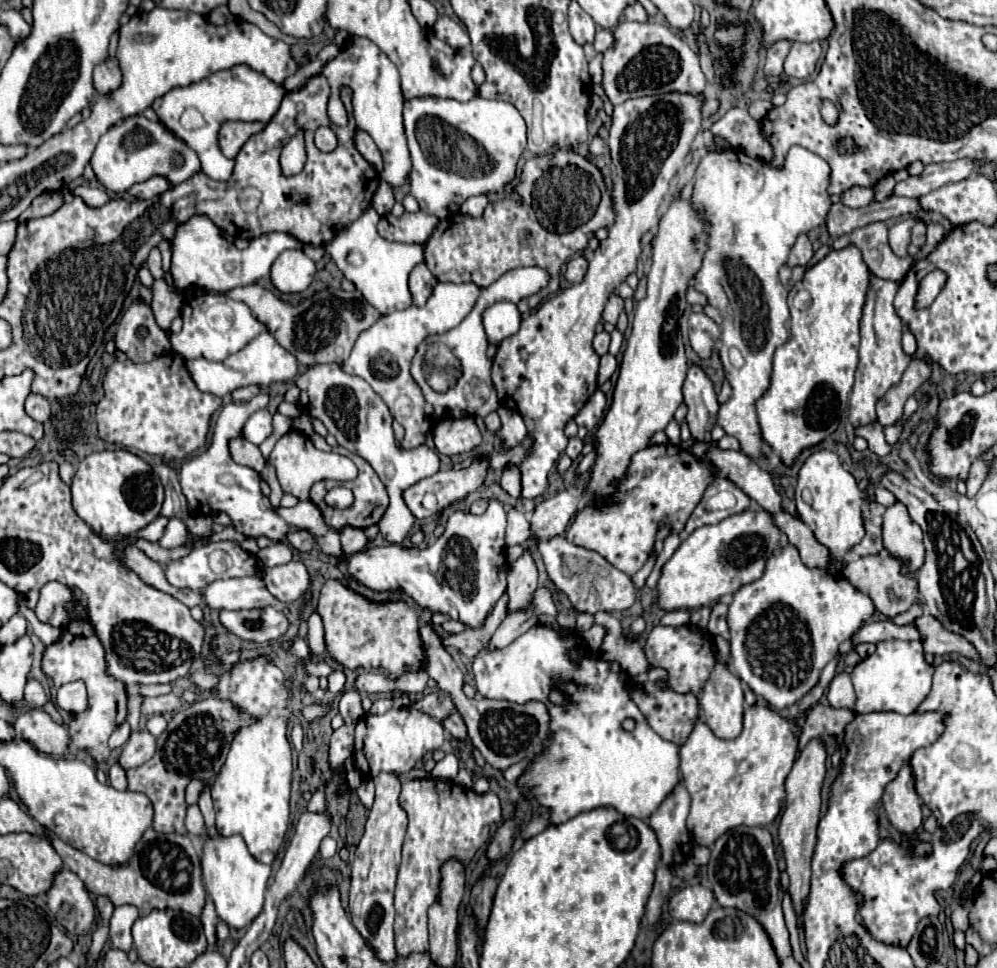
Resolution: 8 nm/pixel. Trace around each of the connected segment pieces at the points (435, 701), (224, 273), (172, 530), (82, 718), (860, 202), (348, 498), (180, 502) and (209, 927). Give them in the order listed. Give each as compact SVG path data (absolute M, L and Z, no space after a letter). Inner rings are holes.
M434 689L428 695L424 695L422 699L414 701L414 707L428 713L428 715L432 715L432 717L436 717L438 721L446 719L450 713L456 711L450 693L446 693L442 689Z
M192 215L186 223L176 227L172 239L170 273L174 279L174 289L184 291L190 287L202 287L214 293L226 293L234 287L252 285L270 273L272 263L286 249L302 249L302 243L286 233L266 233L258 239L252 239L246 249L236 249L234 243L220 235L220 229L206 215Z
M170 519L168 527L164 531L164 537L158 541L162 547L180 547L186 543L186 539L190 539L190 533L186 529L186 525L178 519Z
M74 619L70 621L62 633L60 639L44 649L42 655L42 673L52 680L54 687L60 687L70 681L84 681L88 689L88 703L92 715L72 715L68 719L68 731L70 731L70 747L76 749L88 749L90 755L102 763L108 755L108 737L112 731L124 723L126 719L126 689L124 683L112 675L106 673L106 659L104 659L104 647L88 619ZM120 701L120 705L118 705Z
M850 187L848 191L844 191L840 195L840 201L846 205L846 207L852 207L852 209L858 209L858 207L866 207L874 201L874 187Z
M334 487L334 489L330 489L328 495L326 495L326 503L332 505L332 507L338 507L338 509L350 507L352 501L354 501L352 491L346 489L346 487Z
M158 465L156 471L158 471L160 479L162 479L164 493L166 493L166 499L164 499L160 515L168 517L168 519L170 517L178 517L178 519L188 517L188 503L186 503L186 497L182 493L182 489L180 489L176 471L170 469L168 465Z
M212 899L206 901L206 907L202 911L202 925L204 925L204 933L206 933L206 939L208 939L208 945L210 947L216 947L218 939L216 939L216 923L218 923L218 915L214 911L214 903Z

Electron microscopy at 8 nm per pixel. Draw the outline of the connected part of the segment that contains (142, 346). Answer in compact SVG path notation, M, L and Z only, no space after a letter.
M134 299L124 311L116 333L116 349L124 351L134 363L146 363L170 349L168 333L156 325L150 305L142 299Z

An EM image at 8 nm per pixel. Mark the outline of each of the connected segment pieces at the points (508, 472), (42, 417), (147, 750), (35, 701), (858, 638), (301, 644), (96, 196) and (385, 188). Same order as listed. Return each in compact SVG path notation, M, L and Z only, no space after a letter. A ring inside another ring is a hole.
M518 467L504 469L504 473L501 475L500 485L512 497L520 497L520 491L522 491L522 485L520 485L520 469Z
M30 393L28 399L26 399L26 413L34 419L34 421L48 421L50 417L50 403L48 399L44 399L42 395L36 395L36 393Z
M132 725L130 739L124 745L122 755L120 755L120 765L124 769L138 767L146 763L154 755L154 751L156 751L156 737L148 733L146 729L138 729L136 725Z
M30 679L28 685L26 685L26 701L28 701L32 707L40 707L40 705L46 703L44 689L42 689L42 685L40 685L36 679Z
M870 621L854 635L854 645L858 643L880 643L888 639L908 639L918 641L920 635L916 633L914 625L902 625L898 627L894 621Z
M296 639L294 643L290 643L290 647L286 649L286 653L294 655L294 657L298 657L298 659L306 659L306 657L308 657L308 653L310 653L306 639Z
M80 185L74 195L82 197L88 207L102 207L108 201L108 193L100 187L90 187L90 185Z
M380 181L380 187L374 195L374 201L372 201L372 207L378 211L378 215L386 215L392 211L392 205L394 205L394 195L392 195L392 187L386 183L386 181Z

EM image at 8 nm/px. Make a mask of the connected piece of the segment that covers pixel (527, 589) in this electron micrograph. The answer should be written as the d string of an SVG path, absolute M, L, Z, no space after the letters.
M524 551L524 555L510 565L508 571L508 613L512 611L528 611L532 607L532 597L538 587L538 571L536 563L532 559L530 551Z

